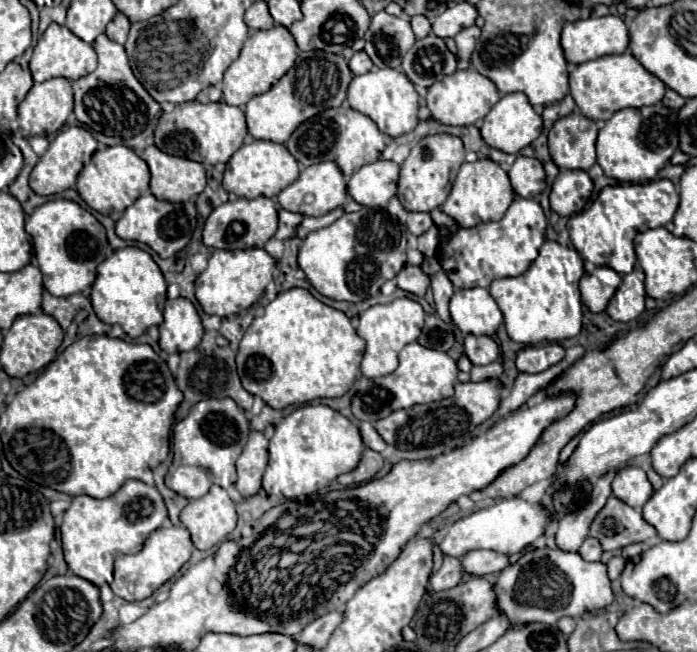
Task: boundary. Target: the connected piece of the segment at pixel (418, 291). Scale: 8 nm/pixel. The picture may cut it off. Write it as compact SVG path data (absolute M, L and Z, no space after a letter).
M406 264L398 276L398 288L404 292L410 292L414 296L424 296L426 290L430 288L430 276L420 268L420 266L410 266Z

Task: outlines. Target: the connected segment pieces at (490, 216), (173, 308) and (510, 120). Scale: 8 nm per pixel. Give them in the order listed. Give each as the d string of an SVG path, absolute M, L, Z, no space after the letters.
M466 152L465 162L452 184L452 192L442 206L442 212L448 214L458 226L470 228L480 222L494 222L504 216L508 206L514 200L514 190L510 186L508 174L492 160L478 159L475 152Z
M166 300L164 322L160 324L160 348L166 354L194 350L200 344L202 334L200 316L190 300Z
M520 92L504 94L498 100L498 104L494 104L494 108L486 114L480 132L488 146L502 150L506 154L518 154L524 146L528 146L532 140L536 140L540 136L542 118L540 118L540 114L534 112L534 108L530 106L528 98L524 98L524 94L520 94Z

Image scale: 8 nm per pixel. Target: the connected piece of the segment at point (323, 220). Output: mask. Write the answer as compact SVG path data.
M336 208L336 210L332 210L332 212L324 214L324 216L318 216L318 218L308 218L308 216L304 216L304 220L300 222L300 226L298 226L298 230L296 230L296 236L298 236L300 240L304 240L304 238L308 236L308 232L314 232L314 230L320 230L320 228L324 228L324 226L330 226L330 224L332 224L334 220L338 220L342 214L344 214L344 210L342 210L342 208Z

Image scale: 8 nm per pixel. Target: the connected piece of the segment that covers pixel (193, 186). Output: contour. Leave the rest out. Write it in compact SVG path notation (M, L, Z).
M156 146L146 148L142 160L152 172L150 190L158 200L188 202L206 188L206 172L200 162L168 156Z

